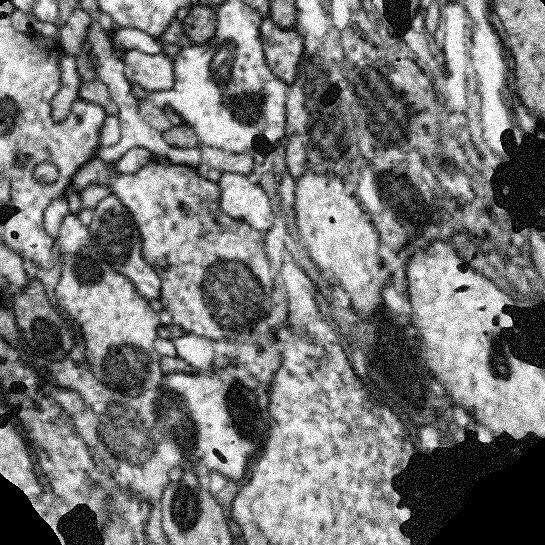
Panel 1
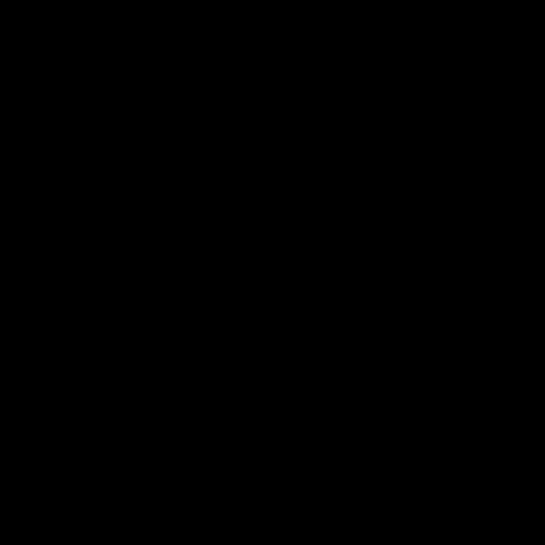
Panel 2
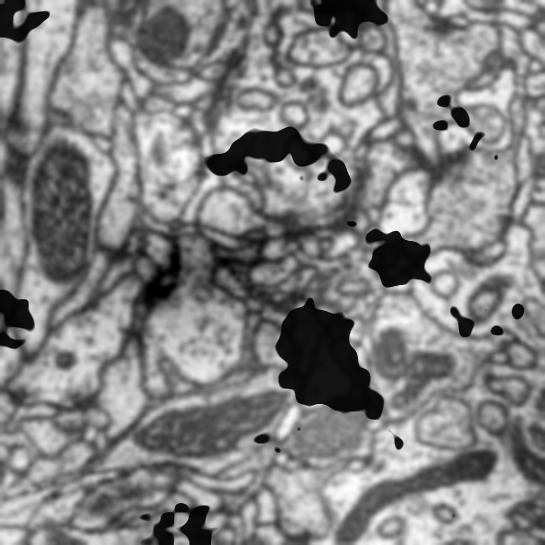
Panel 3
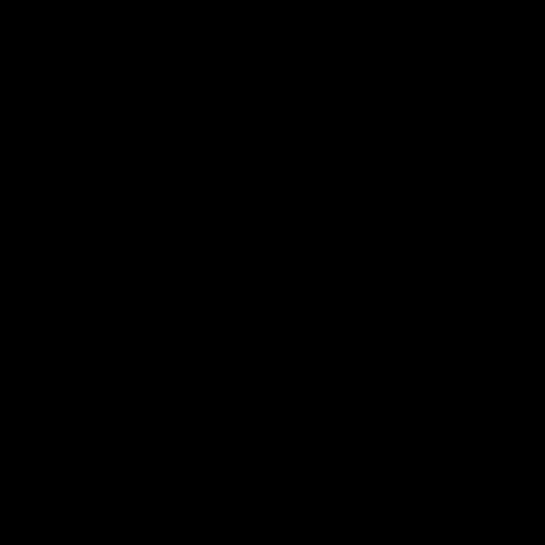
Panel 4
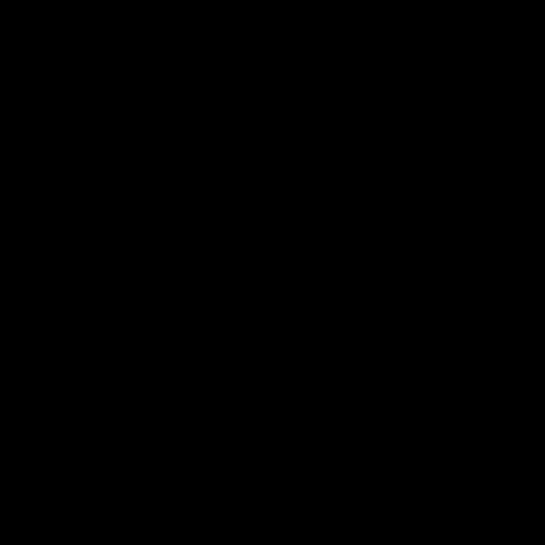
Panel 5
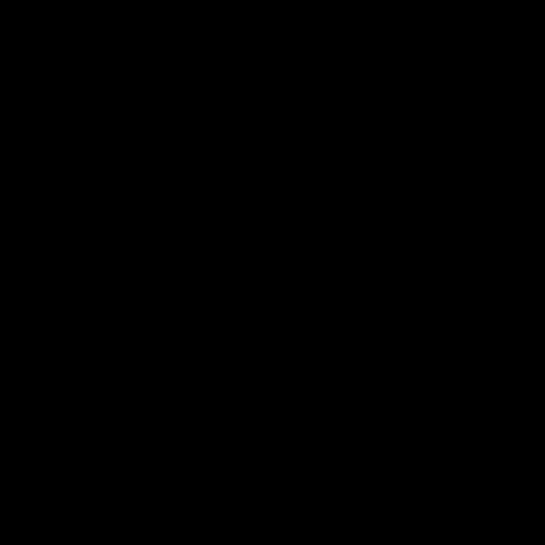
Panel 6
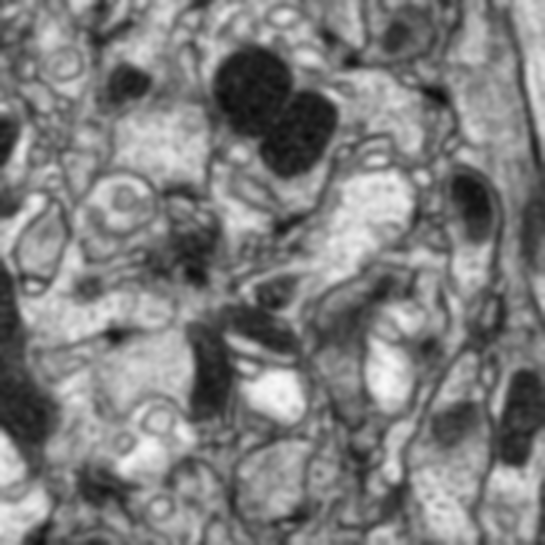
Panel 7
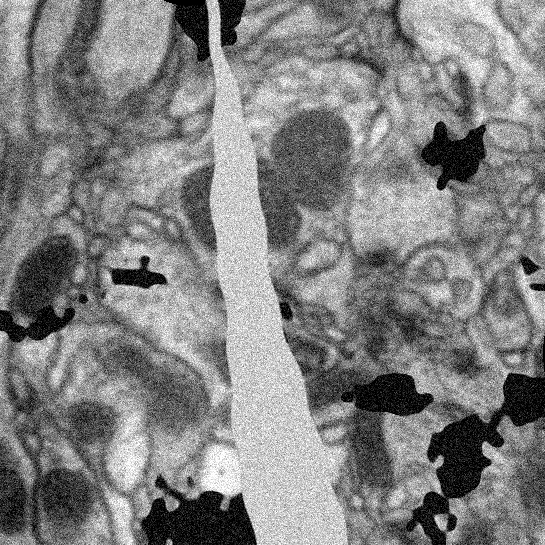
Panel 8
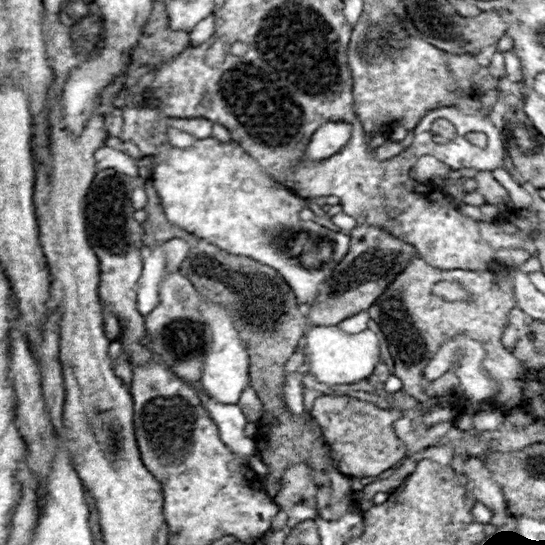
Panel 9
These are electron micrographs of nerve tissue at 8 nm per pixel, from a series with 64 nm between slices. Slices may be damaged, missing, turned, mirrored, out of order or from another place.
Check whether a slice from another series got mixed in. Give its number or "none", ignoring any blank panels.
1

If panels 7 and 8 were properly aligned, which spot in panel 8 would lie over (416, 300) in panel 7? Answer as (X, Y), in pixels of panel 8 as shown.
(94, 372)

